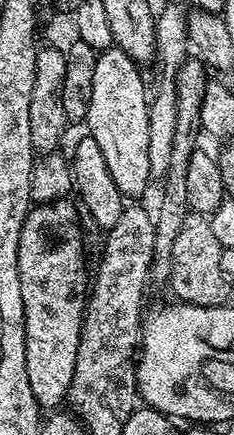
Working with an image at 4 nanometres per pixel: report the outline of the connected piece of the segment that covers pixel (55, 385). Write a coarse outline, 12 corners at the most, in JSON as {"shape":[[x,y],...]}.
{"shape":[[34,205],[19,236],[27,376],[68,399],[90,277],[82,215]]}

